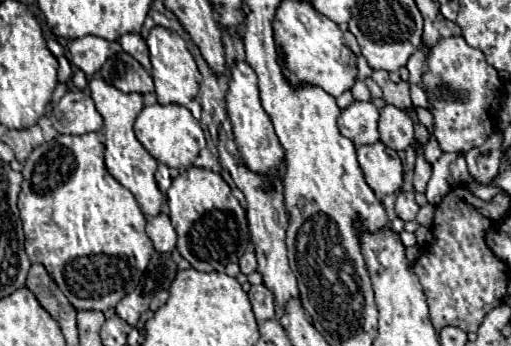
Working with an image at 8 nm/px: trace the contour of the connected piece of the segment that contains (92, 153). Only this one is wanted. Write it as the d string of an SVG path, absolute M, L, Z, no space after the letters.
M103 133L59 135L49 143L33 149L23 165L23 183L19 193L19 211L25 231L25 249L31 263L43 263L65 297L75 309L107 311L129 295L151 255L155 253L151 239L145 235L145 215L137 199L125 189L105 167Z

